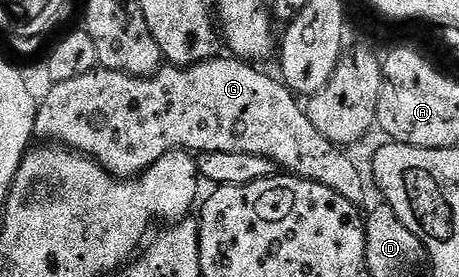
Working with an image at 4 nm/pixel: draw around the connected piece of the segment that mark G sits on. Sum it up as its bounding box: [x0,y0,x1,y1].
[35,57,363,205]

